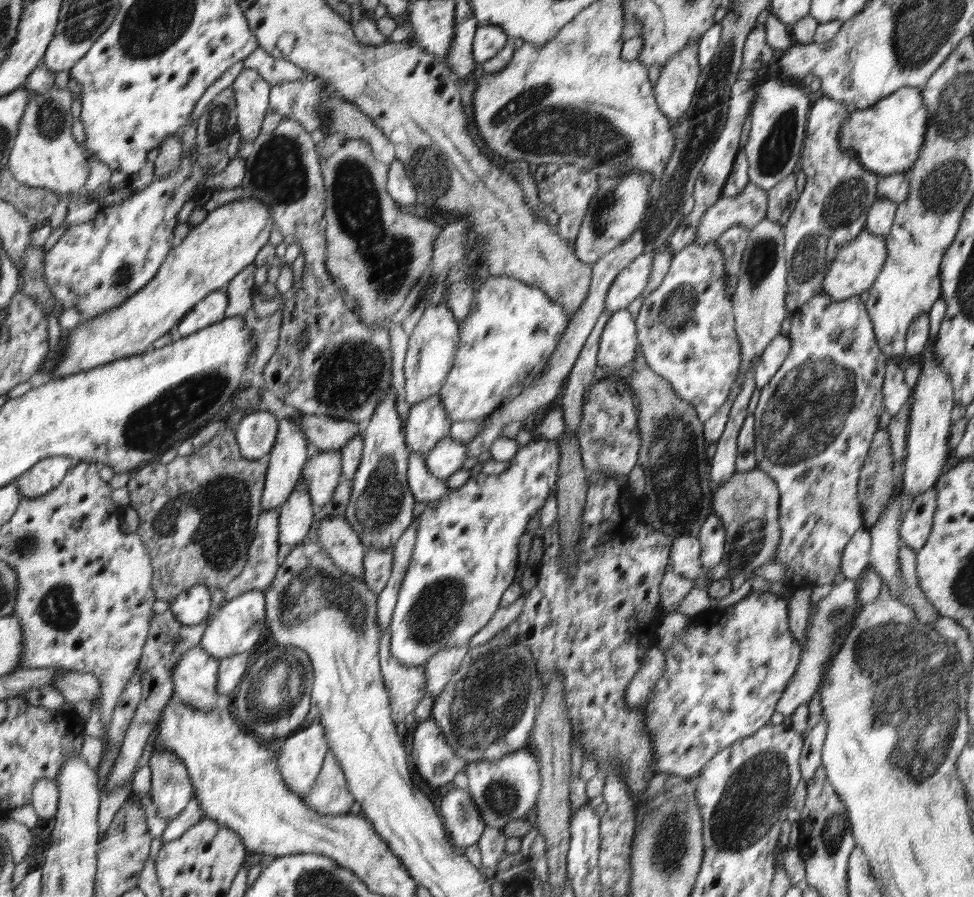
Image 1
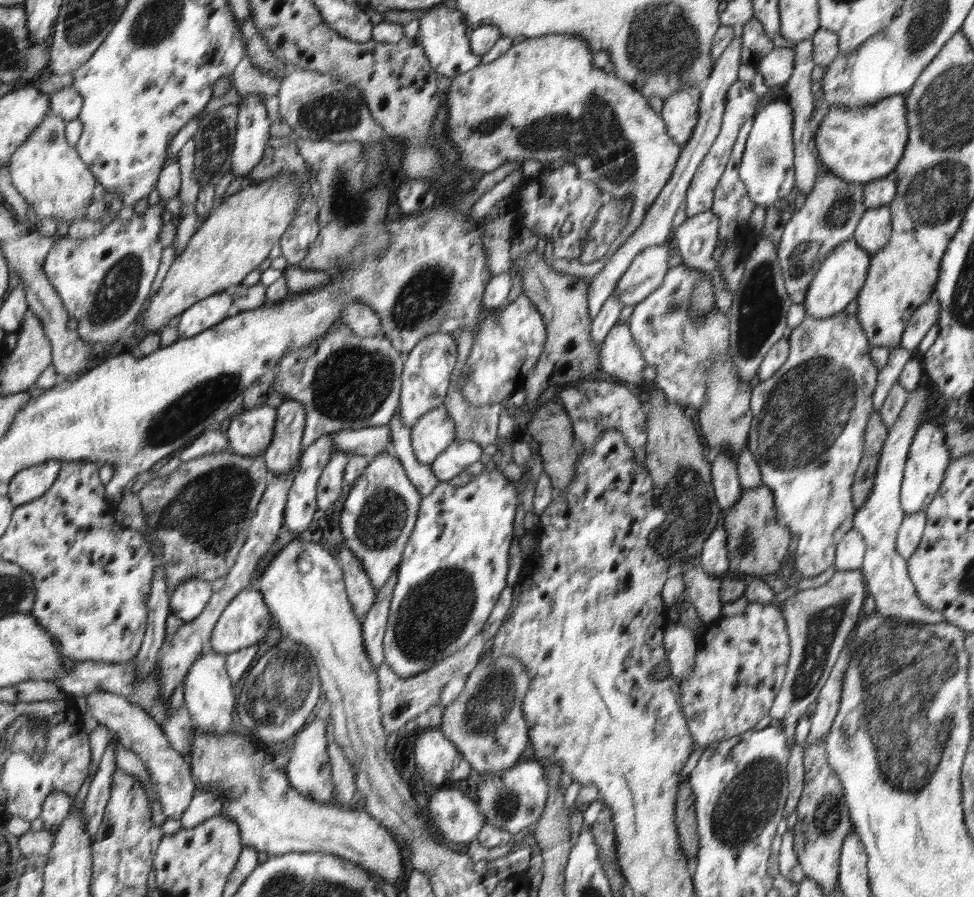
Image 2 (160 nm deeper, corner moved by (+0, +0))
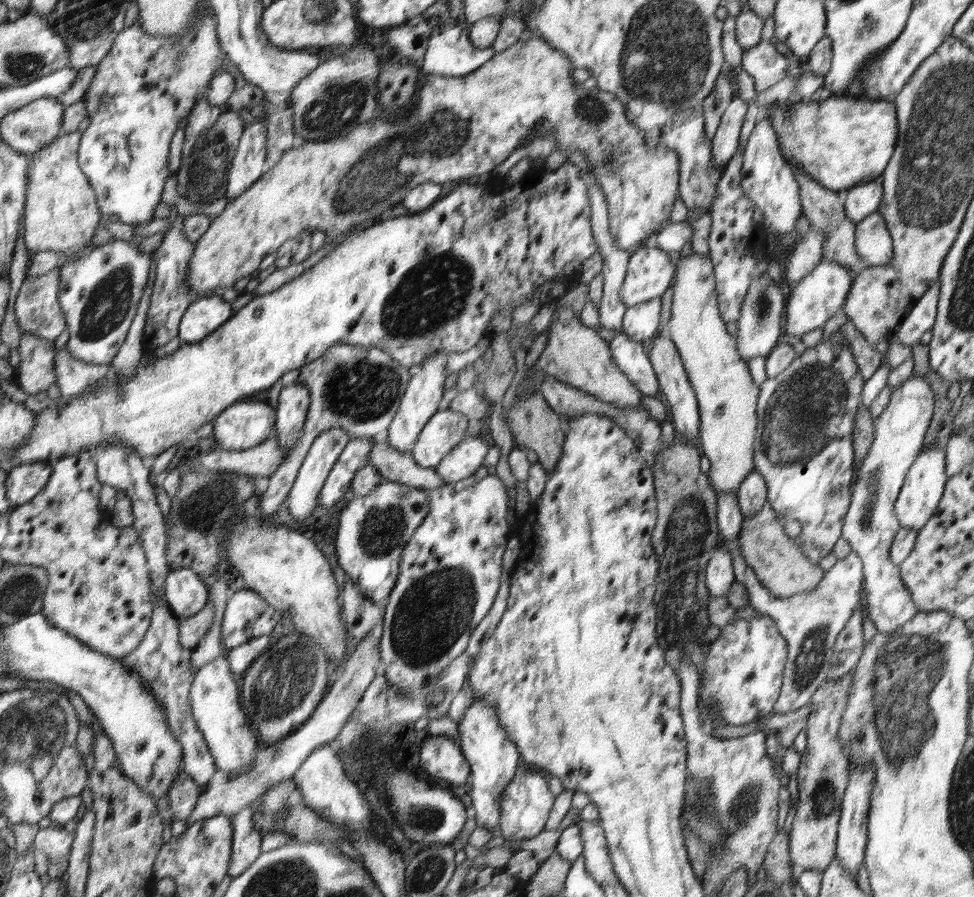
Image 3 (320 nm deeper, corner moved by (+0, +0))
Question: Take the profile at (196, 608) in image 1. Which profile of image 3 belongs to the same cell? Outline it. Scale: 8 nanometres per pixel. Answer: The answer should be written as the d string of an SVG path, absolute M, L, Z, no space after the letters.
M171 568L164 592L165 603L180 621L198 614L209 600L203 578L188 569Z

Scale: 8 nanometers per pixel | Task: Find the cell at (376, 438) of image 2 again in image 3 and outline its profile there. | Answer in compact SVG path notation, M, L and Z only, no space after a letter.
M384 434L372 437L371 441L373 447L369 462L379 470L382 480L393 480L420 489L427 488L429 492L445 485L445 480L438 476L435 469L416 464L408 449L392 448Z

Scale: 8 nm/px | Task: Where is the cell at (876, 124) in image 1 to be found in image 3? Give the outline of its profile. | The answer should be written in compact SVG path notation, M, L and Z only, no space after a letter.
M840 95L818 102L801 100L794 106L784 103L766 117L776 131L784 160L836 192L880 177L898 142L896 104L880 99Z

